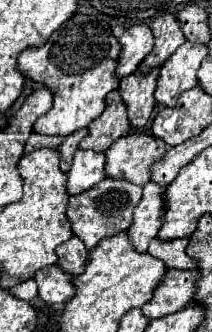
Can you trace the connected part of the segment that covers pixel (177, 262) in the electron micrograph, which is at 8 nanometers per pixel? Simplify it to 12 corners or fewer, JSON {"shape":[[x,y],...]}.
{"shape":[[153,239],[149,253],[169,269],[193,269],[183,239]]}

